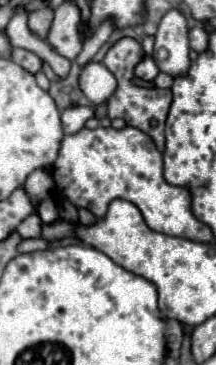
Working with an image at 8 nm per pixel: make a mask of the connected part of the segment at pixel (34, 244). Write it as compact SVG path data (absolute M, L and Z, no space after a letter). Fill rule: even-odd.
M27 239L19 245L19 253L31 253L31 251L43 251L49 247L47 239Z

